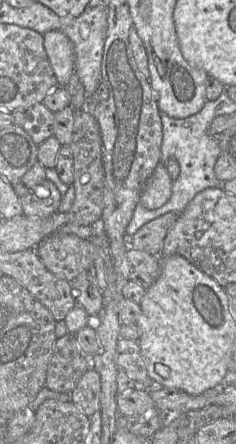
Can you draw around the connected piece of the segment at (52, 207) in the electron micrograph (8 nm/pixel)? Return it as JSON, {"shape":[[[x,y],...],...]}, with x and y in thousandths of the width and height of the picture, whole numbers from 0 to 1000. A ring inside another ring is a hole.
{"shape":[[[199,403],[81,446],[97,482],[161,489],[195,489],[242,477],[263,448],[233,414]]]}

